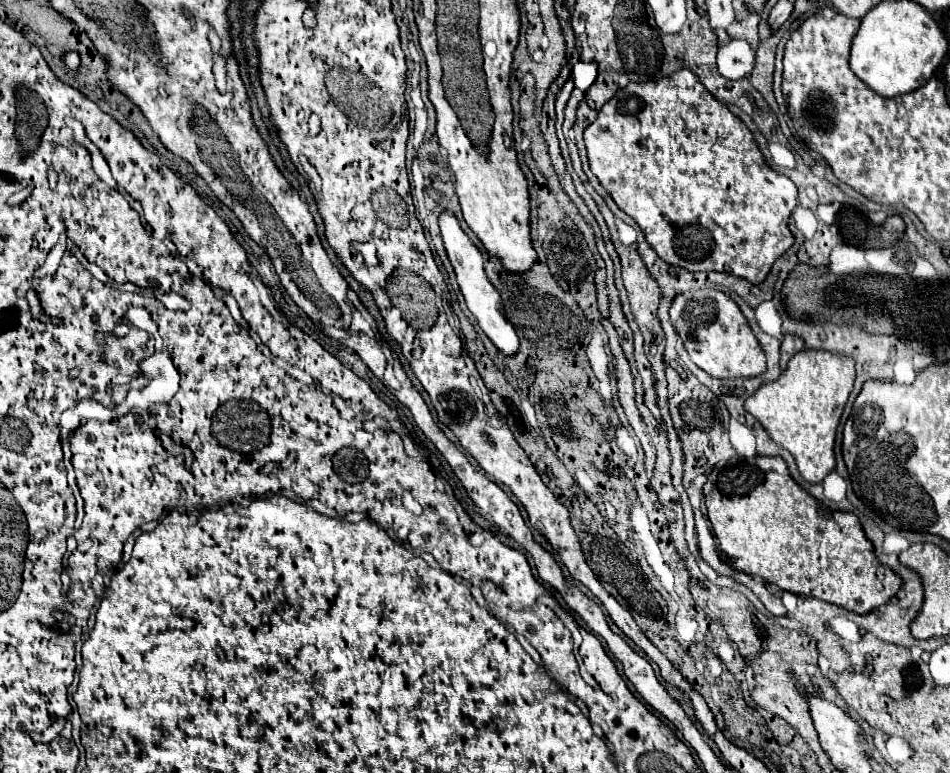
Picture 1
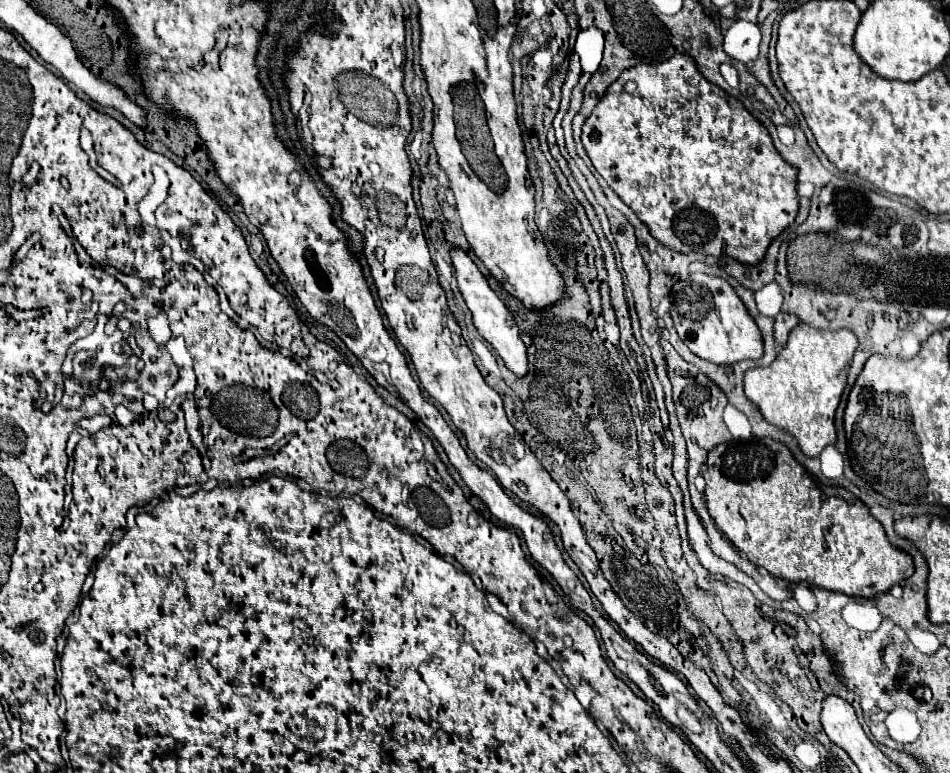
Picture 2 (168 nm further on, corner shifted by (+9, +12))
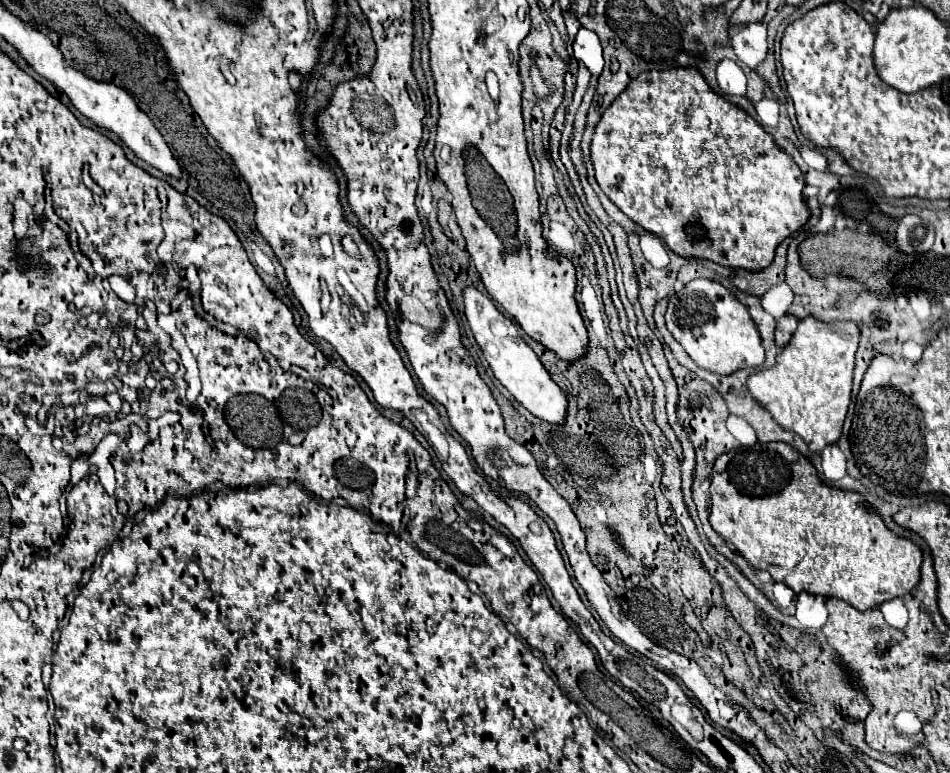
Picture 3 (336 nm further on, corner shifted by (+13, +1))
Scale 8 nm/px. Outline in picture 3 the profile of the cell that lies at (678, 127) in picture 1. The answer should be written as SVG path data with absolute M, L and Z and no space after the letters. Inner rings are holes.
M692 66L638 74L606 108L590 150L604 194L630 220L662 238L684 258L696 256L728 268L762 270L772 262L778 244L810 218L802 196L804 174L798 164L752 116L716 94Z

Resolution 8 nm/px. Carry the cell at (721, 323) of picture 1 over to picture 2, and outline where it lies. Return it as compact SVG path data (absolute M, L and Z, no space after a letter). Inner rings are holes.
M694 273L688 279L674 283L670 301L672 301L670 317L680 339L700 359L730 365L744 359L762 357L764 351L760 329L756 327L754 319L746 311L736 291L728 285L728 281L706 273Z

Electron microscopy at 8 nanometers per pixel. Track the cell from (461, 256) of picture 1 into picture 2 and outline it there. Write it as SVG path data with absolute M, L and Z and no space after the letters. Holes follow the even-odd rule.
M452 247L450 249L450 259L454 265L454 273L458 279L458 289L472 313L474 319L474 327L478 329L478 333L494 347L494 351L504 359L506 367L510 371L514 371L516 375L526 375L528 371L528 359L526 359L526 345L522 343L522 339L518 337L518 325L512 317L512 313L508 311L508 307L500 301L500 297L490 289L488 279L480 273L480 269L474 265L474 261L468 257L468 253L460 247Z

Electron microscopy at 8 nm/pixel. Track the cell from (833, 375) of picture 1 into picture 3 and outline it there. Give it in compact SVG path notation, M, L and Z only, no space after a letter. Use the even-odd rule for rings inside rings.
M806 316L798 322L790 342L778 354L776 364L748 378L750 394L782 428L798 434L812 452L822 452L824 446L836 444L842 434L850 404L858 340L860 328L850 320L828 324Z

